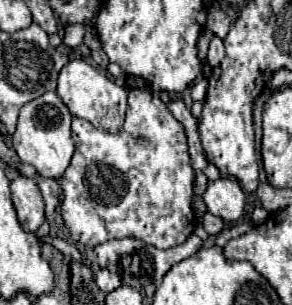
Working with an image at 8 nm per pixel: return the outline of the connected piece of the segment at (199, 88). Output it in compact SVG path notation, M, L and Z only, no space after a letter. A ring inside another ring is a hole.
M198 77L190 87L191 97L193 101L204 100L207 88L208 88L208 79L206 77Z

